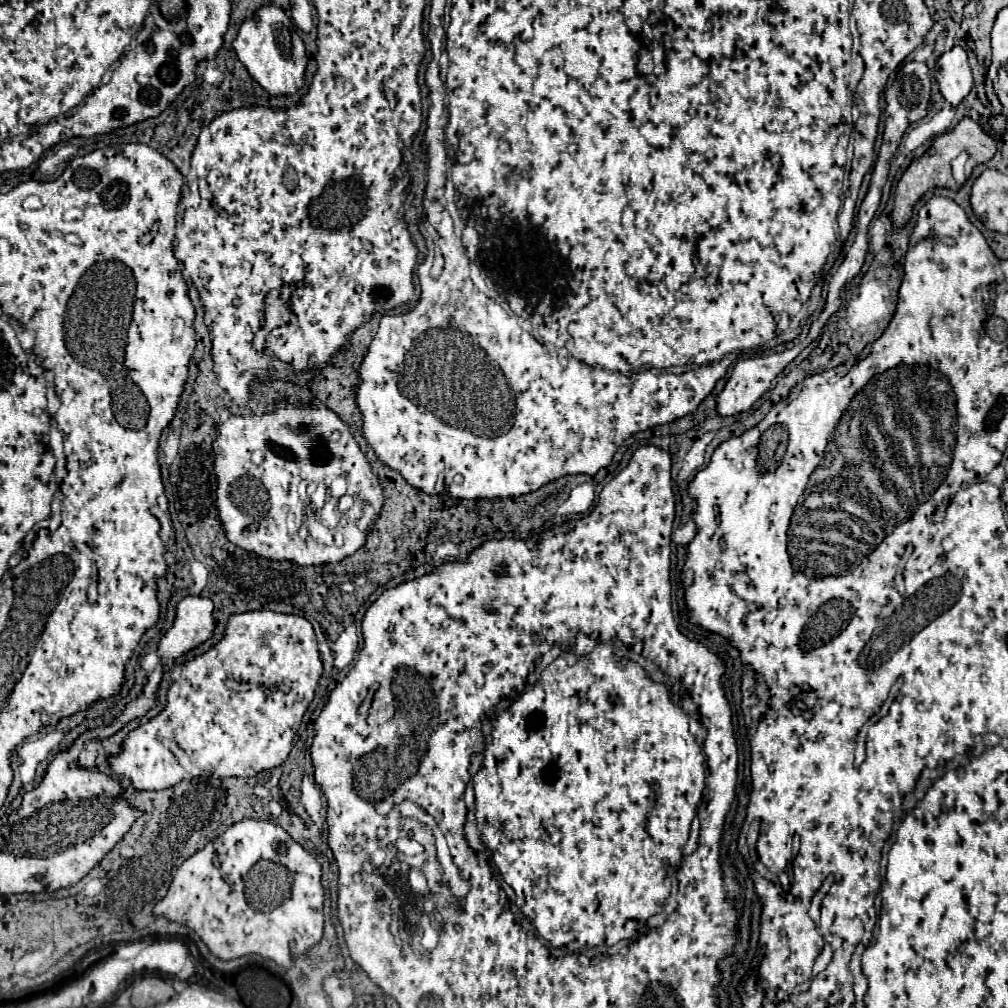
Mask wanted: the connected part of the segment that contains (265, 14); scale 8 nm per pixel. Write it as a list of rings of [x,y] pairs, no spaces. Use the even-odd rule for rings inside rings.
[[[262,6],[254,18],[246,20],[234,40],[238,60],[246,66],[250,76],[270,96],[294,96],[304,86],[306,50],[292,20],[276,6]]]

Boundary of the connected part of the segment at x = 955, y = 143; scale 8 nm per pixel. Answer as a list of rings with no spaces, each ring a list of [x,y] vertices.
[[[962,118],[956,128],[952,132],[946,132],[938,138],[934,138],[930,150],[916,158],[908,168],[906,172],[902,174],[902,178],[898,180],[898,186],[896,186],[896,198],[894,198],[894,210],[892,210],[892,224],[894,228],[904,228],[912,216],[912,208],[914,204],[932,188],[940,186],[940,188],[952,188],[952,190],[958,190],[958,184],[954,182],[952,178],[952,168],[950,168],[950,162],[960,154],[960,152],[968,152],[968,162],[966,162],[966,174],[970,176],[972,168],[978,166],[978,164],[984,164],[988,162],[994,152],[996,152],[996,142],[980,128],[978,122],[974,122],[972,118]]]

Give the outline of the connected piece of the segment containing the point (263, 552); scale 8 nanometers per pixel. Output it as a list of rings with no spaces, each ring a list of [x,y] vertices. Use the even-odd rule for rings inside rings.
[[[314,398],[306,406],[294,406],[290,402],[276,402],[272,412],[264,414],[234,414],[226,422],[216,426],[218,436],[212,442],[214,456],[214,470],[218,478],[218,490],[216,490],[216,508],[218,518],[224,528],[226,538],[254,554],[260,554],[262,558],[270,560],[290,560],[300,566],[312,566],[312,564],[326,564],[326,562],[340,562],[342,558],[354,554],[364,542],[366,532],[354,528],[344,530],[344,544],[342,546],[320,546],[316,544],[310,534],[306,532],[302,518],[306,508],[306,498],[314,492],[314,488],[324,482],[330,484],[338,476],[346,478],[348,482],[348,494],[356,494],[362,502],[368,500],[376,512],[384,504],[384,496],[380,490],[380,484],[376,482],[376,476],[356,444],[354,436],[348,430],[348,424],[344,424],[328,406],[324,406],[318,398]]]

